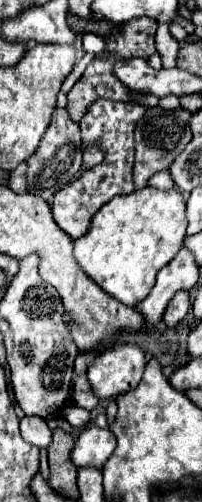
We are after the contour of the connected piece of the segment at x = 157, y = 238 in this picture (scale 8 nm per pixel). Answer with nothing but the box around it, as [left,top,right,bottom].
[72,187,186,307]

